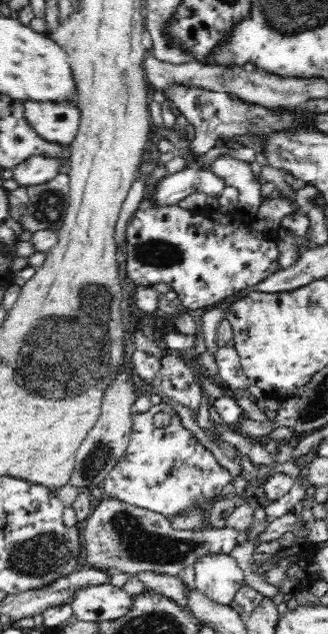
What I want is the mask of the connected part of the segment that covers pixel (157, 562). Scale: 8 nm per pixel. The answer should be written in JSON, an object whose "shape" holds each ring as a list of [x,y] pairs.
{"shape":[[[106,494],[94,506],[92,513],[81,523],[89,568],[104,571],[114,568],[129,576],[138,571],[178,575],[207,556],[228,555],[237,545],[238,531],[226,526],[223,529],[208,526],[204,531],[176,531],[163,515]]]}

